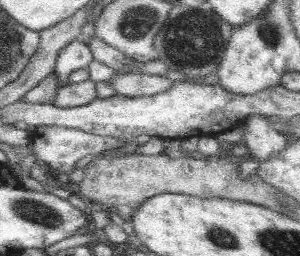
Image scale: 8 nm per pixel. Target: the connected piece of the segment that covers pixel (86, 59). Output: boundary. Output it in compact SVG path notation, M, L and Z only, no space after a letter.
M74 39L65 44L55 58L53 73L58 74L58 84L63 86L66 77L75 70L86 69L93 59L89 46L80 39Z

